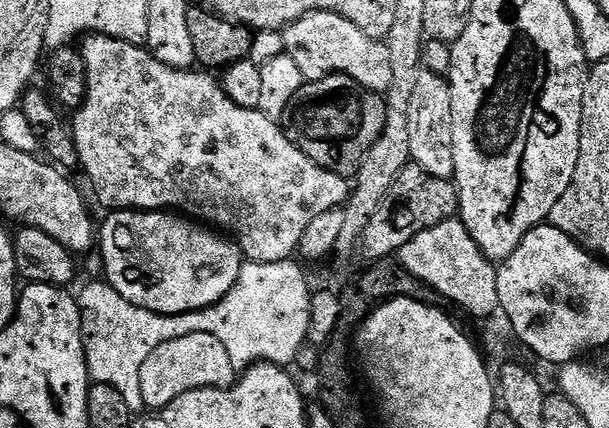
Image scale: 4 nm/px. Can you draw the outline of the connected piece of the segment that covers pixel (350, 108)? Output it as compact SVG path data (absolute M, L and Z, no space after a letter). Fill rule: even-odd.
M337 74L305 83L293 98L286 120L292 123L292 143L314 163L339 176L355 178L366 154L384 133L388 110L381 93L363 88L354 78Z

